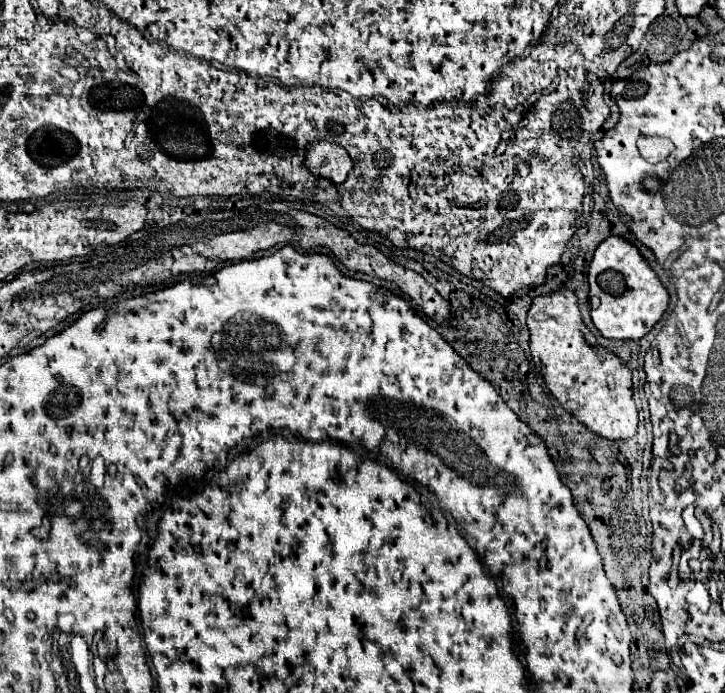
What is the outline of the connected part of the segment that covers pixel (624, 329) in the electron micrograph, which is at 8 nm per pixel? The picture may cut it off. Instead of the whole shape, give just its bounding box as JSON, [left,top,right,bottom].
[589,236,669,340]

